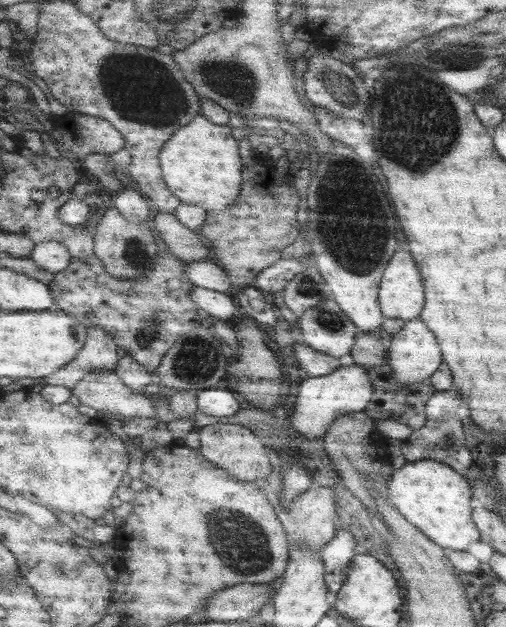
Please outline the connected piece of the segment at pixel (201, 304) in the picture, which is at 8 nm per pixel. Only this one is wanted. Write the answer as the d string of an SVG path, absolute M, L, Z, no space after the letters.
M195 287L191 291L191 299L197 305L197 311L203 317L211 317L211 319L219 319L219 321L227 321L237 313L237 303L233 295L225 295L219 291L209 291L203 287Z

